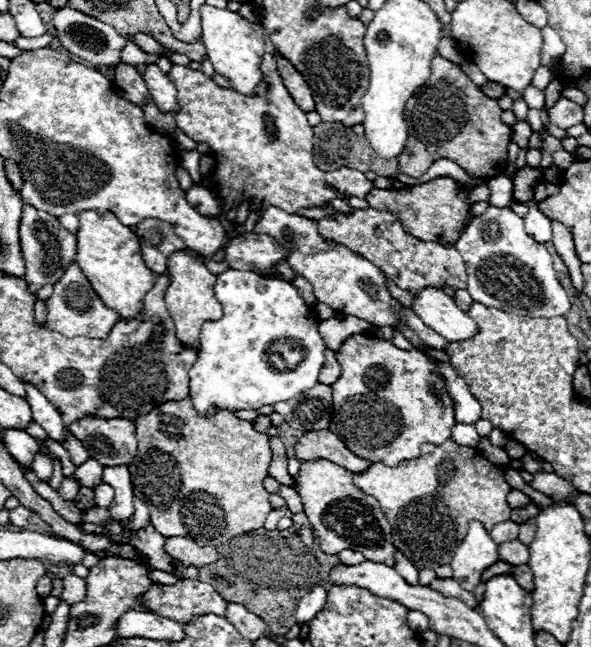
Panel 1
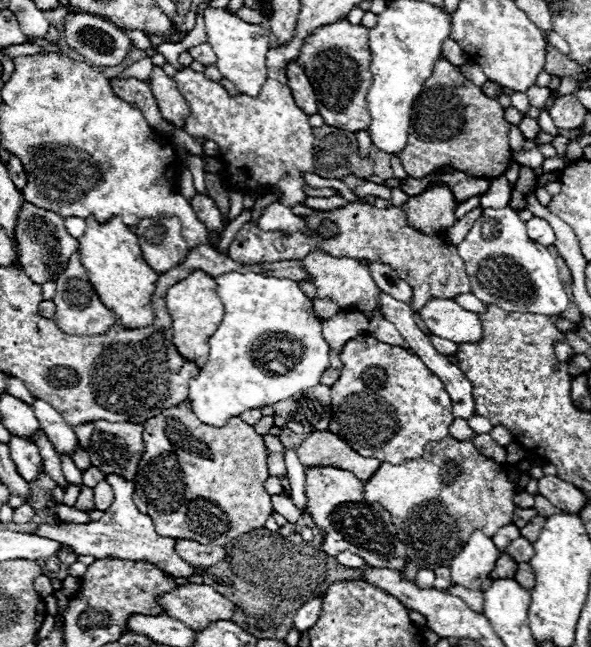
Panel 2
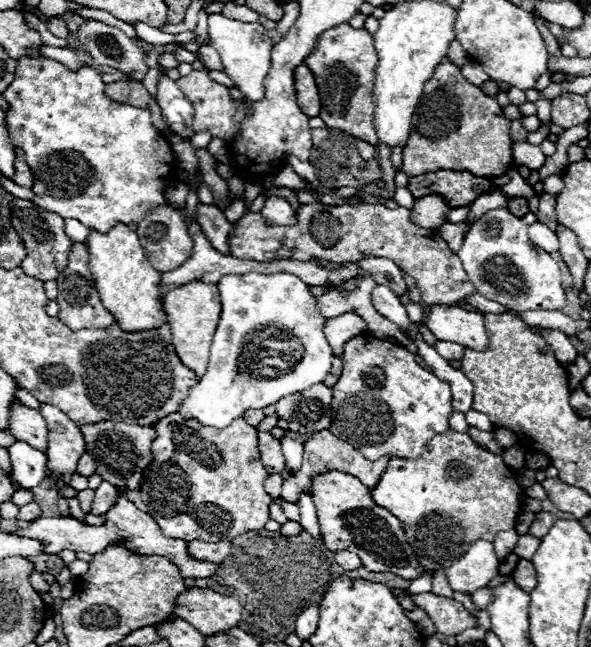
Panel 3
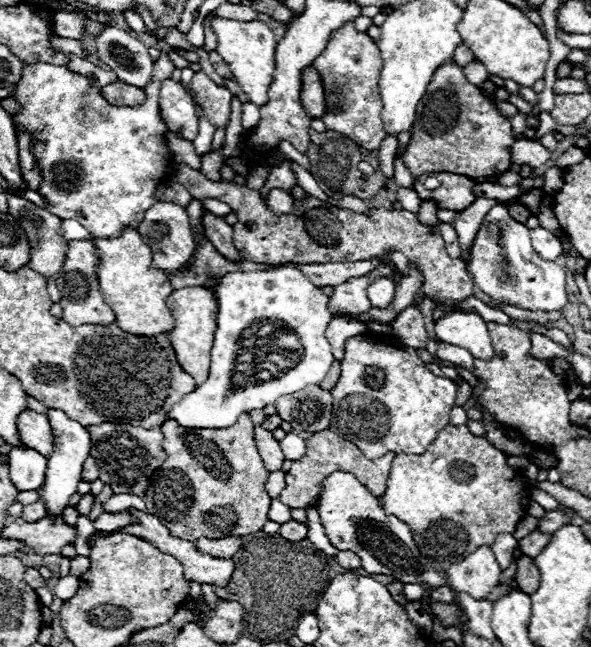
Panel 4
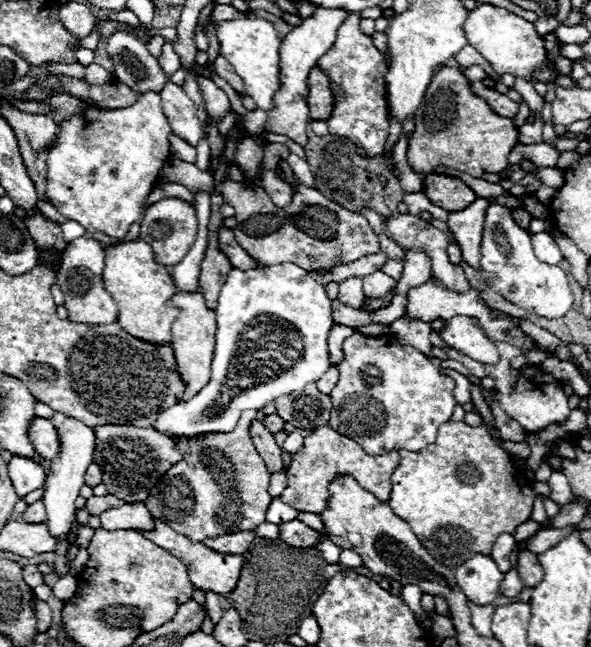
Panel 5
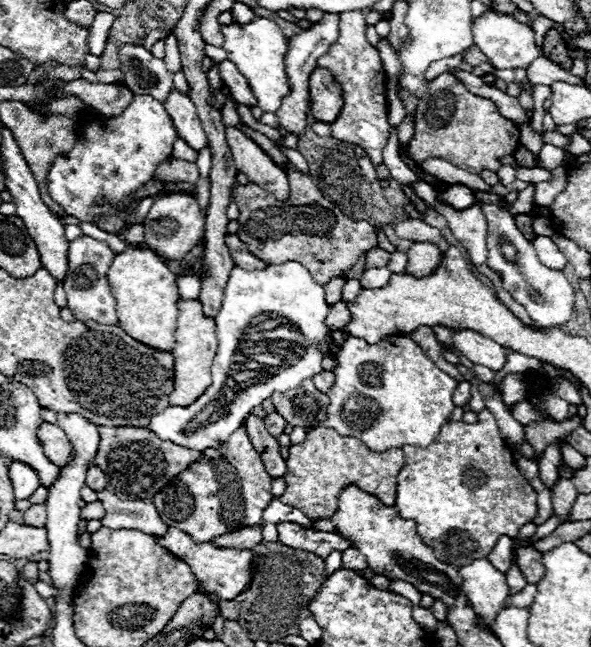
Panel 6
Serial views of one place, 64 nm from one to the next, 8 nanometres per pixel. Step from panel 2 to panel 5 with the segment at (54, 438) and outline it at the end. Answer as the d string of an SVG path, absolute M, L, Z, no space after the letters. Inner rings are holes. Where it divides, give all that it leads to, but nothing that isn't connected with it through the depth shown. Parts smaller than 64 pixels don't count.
M56 412L52 416L52 422L56 424L58 430L58 438L60 438L60 452L54 460L48 462L48 476L46 476L46 484L44 484L44 506L46 506L46 514L48 514L48 528L54 536L66 536L66 540L56 548L58 560L56 560L56 574L70 574L70 562L66 562L66 554L68 554L68 536L70 532L70 522L76 518L76 506L74 500L80 496L80 488L84 484L84 474L88 464L92 462L92 454L94 454L94 446L96 446L96 438L90 426L82 424L76 418L64 416L60 412Z

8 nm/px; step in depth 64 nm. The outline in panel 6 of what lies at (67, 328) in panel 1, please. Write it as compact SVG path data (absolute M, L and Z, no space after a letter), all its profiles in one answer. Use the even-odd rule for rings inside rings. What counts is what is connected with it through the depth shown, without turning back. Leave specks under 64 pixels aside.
M80 236L70 242L68 248L68 270L66 278L60 282L66 296L68 308L76 316L76 320L94 320L98 324L118 324L116 300L112 298L110 284L108 284L108 268L112 262L114 252L104 244L90 236Z

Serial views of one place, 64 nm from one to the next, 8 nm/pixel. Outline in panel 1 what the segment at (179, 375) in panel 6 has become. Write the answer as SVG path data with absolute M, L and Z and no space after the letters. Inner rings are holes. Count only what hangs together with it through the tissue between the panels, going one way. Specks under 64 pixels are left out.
M190 248L174 252L168 258L166 274L170 276L170 284L164 292L164 302L166 302L166 308L172 316L172 320L174 320L176 336L182 344L198 350L198 346L200 346L198 338L200 338L202 324L206 320L220 320L222 318L222 304L214 296L216 276L204 266L204 262L200 260L200 254Z

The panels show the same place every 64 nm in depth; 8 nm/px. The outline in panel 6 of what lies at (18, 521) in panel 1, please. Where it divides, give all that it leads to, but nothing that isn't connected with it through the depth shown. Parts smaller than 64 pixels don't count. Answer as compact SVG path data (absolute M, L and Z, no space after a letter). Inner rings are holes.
M32 504L26 512L24 512L24 524L32 524L36 528L44 526L47 521L46 508L44 504Z

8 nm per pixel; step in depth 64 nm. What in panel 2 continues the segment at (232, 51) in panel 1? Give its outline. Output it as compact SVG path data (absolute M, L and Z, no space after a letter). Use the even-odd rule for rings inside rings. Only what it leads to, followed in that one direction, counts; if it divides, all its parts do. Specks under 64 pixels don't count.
M210 6L204 10L204 28L208 44L216 54L216 68L220 70L220 74L232 80L242 94L256 98L266 80L266 52L270 48L268 32L262 26L244 22L242 18L230 14L224 8L210 8Z

